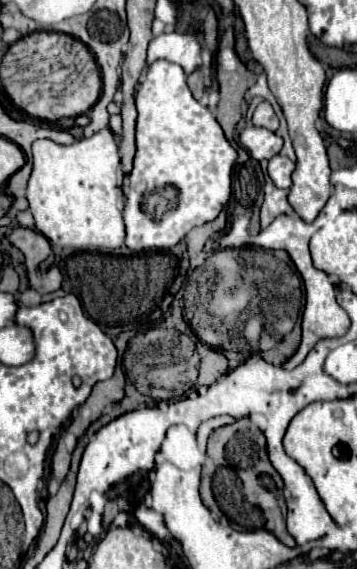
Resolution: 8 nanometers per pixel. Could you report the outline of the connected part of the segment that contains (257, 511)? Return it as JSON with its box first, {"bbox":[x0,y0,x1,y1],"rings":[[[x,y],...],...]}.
{"bbox":[201,418,295,548],"rings":[[[249,418],[221,426],[209,436],[207,460],[201,476],[201,498],[209,500],[211,496],[211,502],[207,504],[211,510],[221,510],[237,530],[265,528],[273,532],[285,546],[293,548],[295,540],[285,528],[285,500],[281,494],[283,482],[267,458],[265,436],[251,424]]]}

